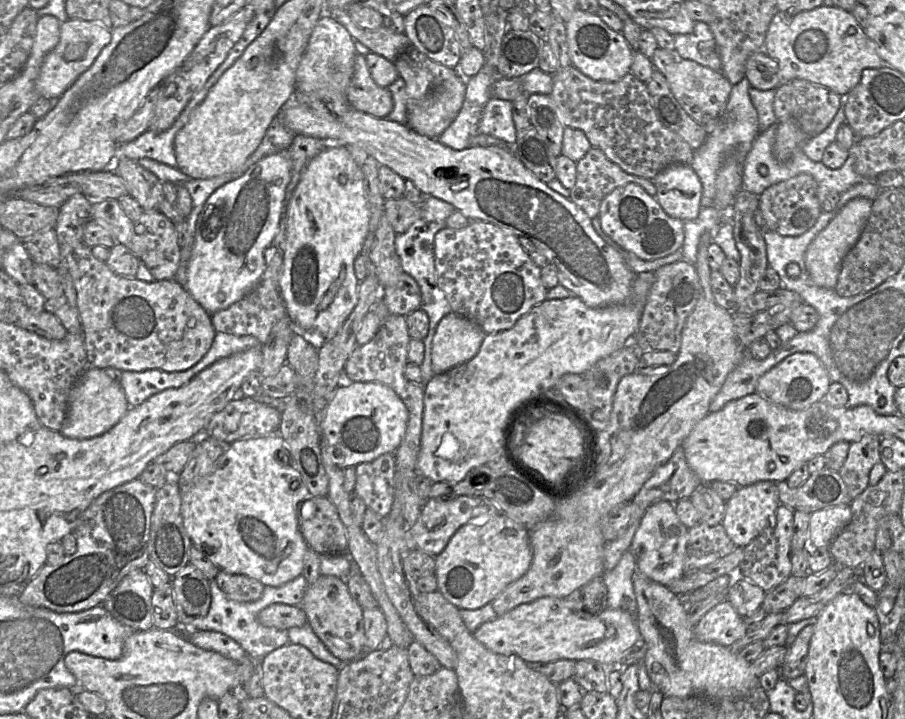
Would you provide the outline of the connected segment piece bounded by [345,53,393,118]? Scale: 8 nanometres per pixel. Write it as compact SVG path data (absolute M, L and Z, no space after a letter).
M357 53L354 71L345 97L351 107L377 118L386 117L393 109L392 94L387 87L378 86L370 75L365 56Z

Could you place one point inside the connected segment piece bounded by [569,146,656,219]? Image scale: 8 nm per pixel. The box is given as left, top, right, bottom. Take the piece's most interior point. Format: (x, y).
(596, 176)

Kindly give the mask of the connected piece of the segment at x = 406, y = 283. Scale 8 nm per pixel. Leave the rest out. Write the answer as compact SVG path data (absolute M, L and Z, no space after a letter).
M404 272L395 286L384 288L383 300L390 315L406 316L420 308L420 287L413 277Z

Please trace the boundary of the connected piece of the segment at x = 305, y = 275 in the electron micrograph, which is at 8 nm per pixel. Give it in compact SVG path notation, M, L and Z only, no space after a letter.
M330 146L313 157L306 165L301 178L292 192L285 209L285 251L283 273L279 281L279 290L284 301L284 305L289 319L294 326L302 332L305 340L312 343L317 350L328 340L332 339L341 329L345 320L356 307L359 299L359 284L354 269L356 257L362 252L365 239L369 232L369 222L371 211L367 196L367 184L361 168L352 158L351 154L345 146Z

